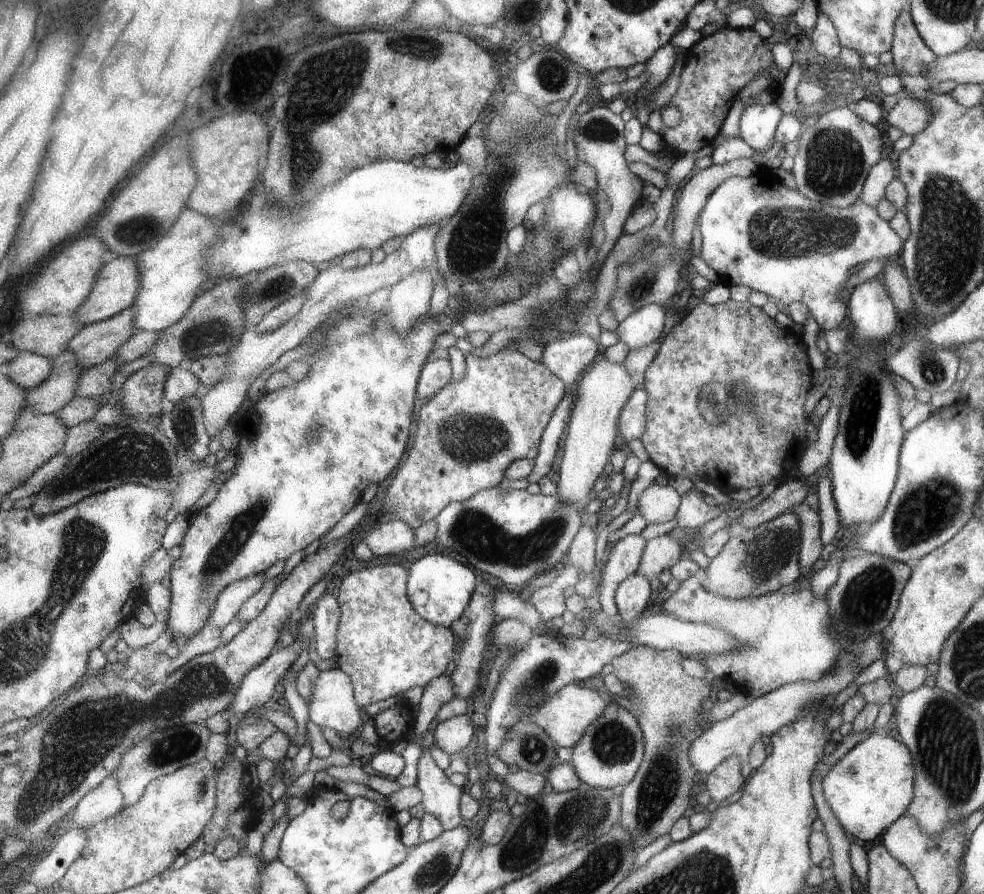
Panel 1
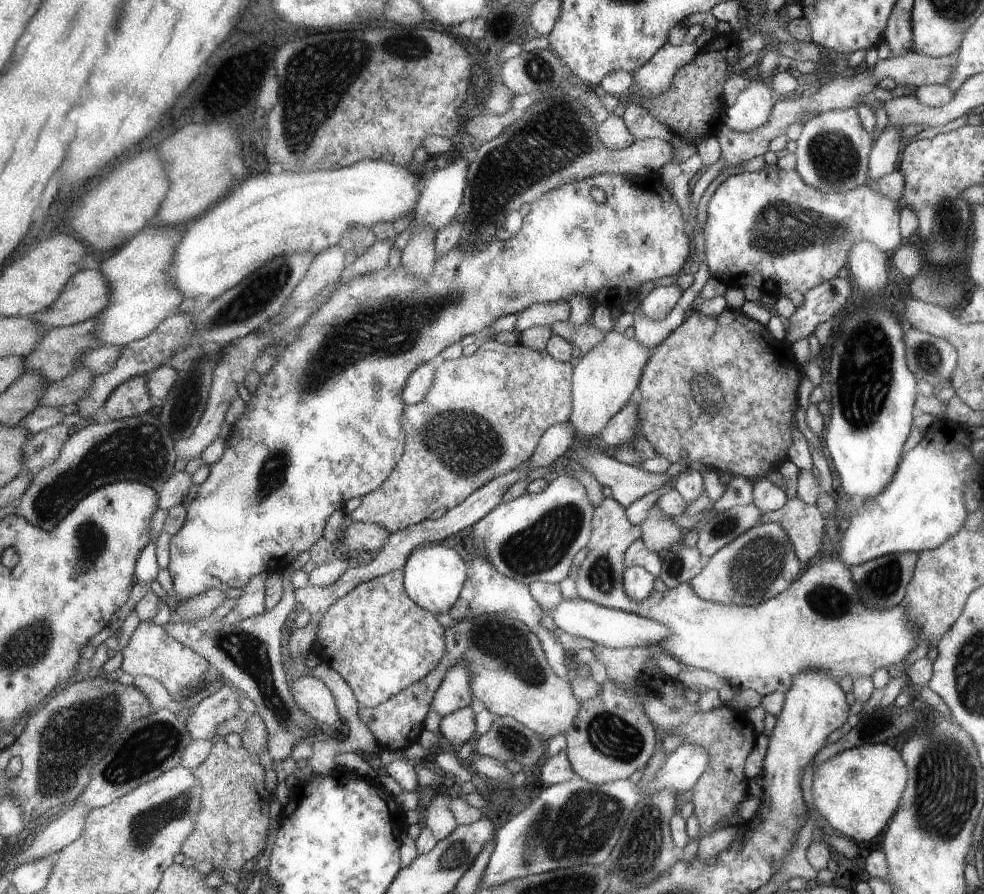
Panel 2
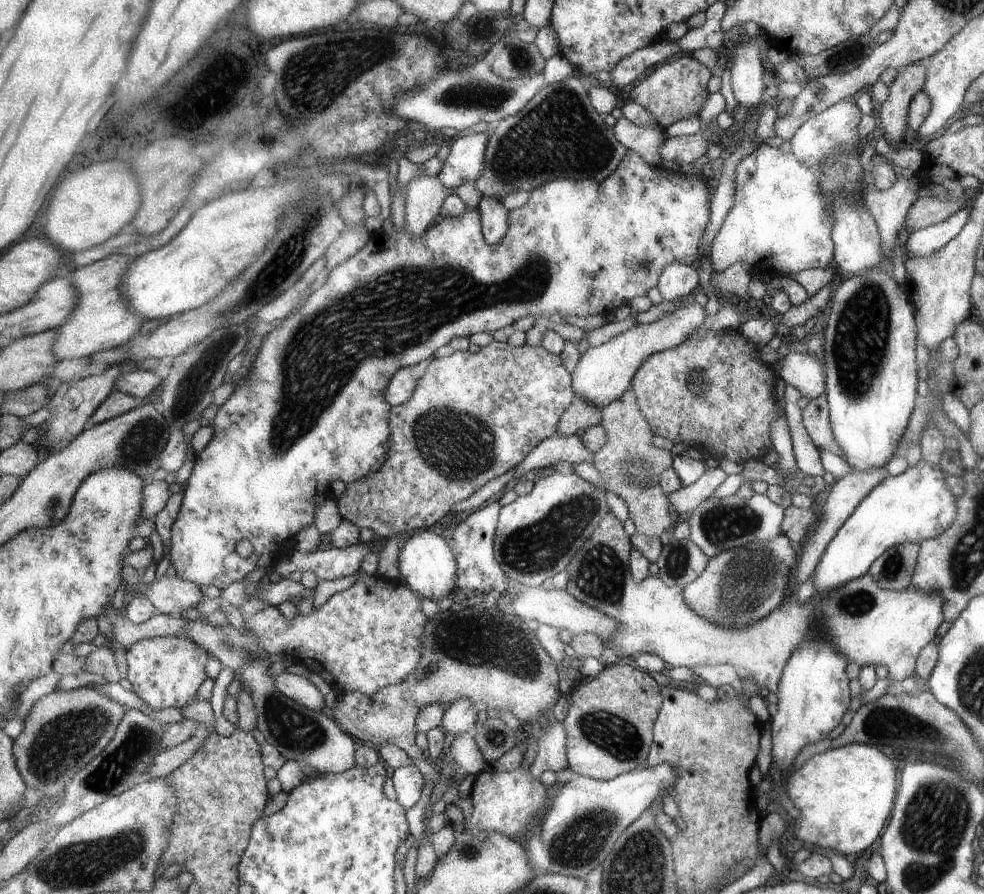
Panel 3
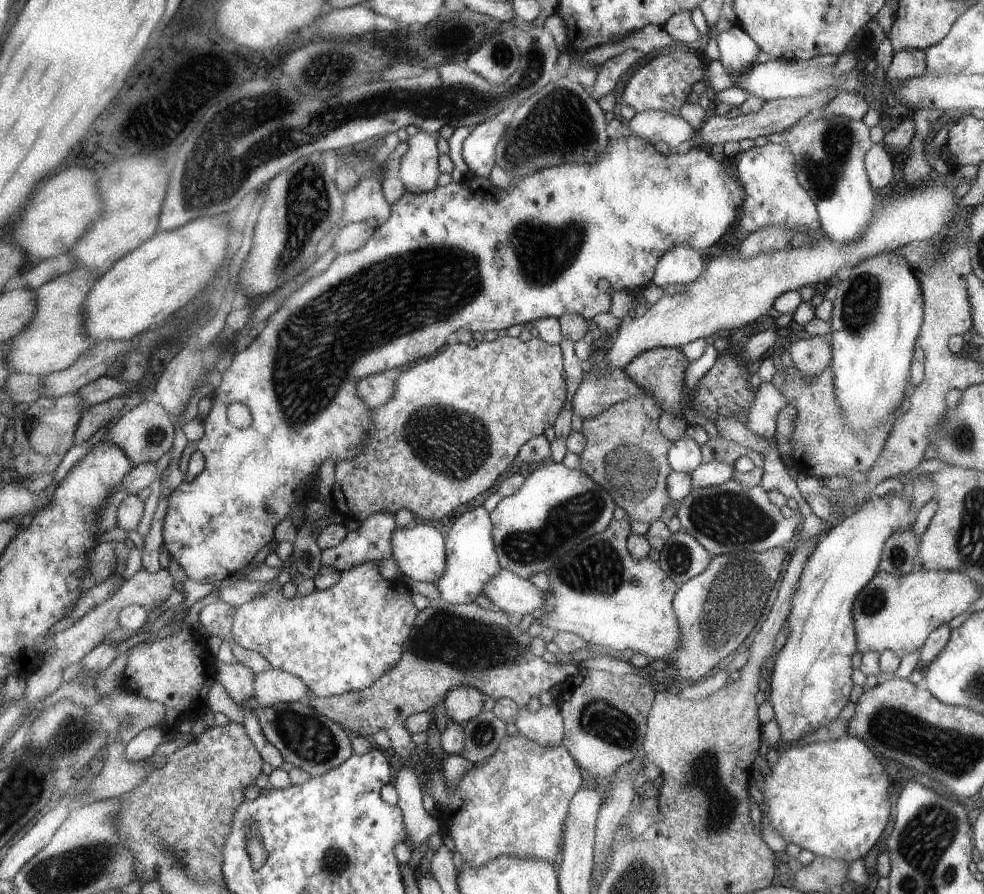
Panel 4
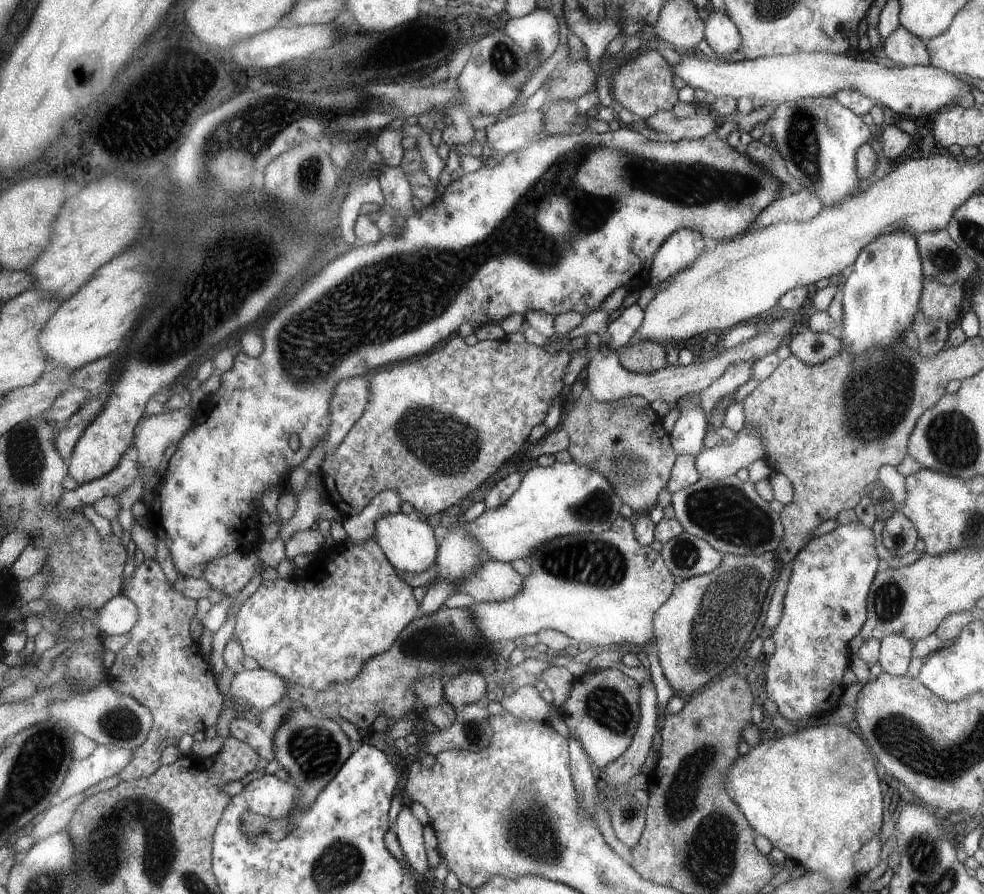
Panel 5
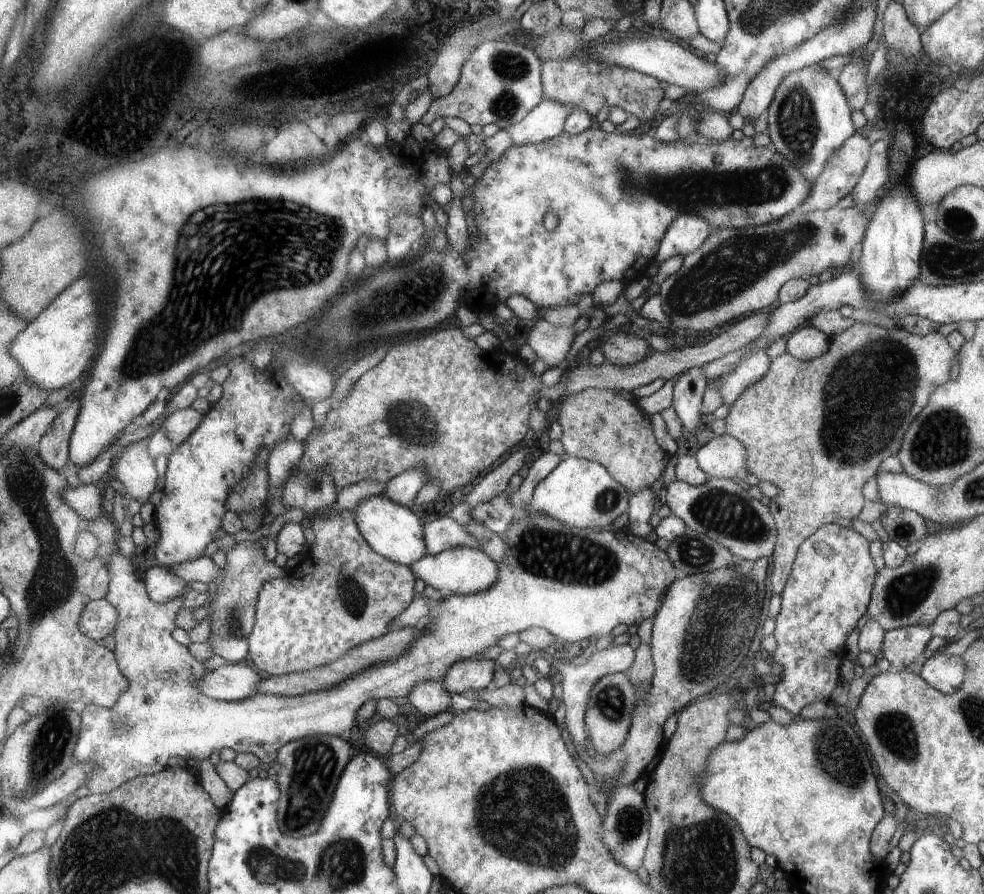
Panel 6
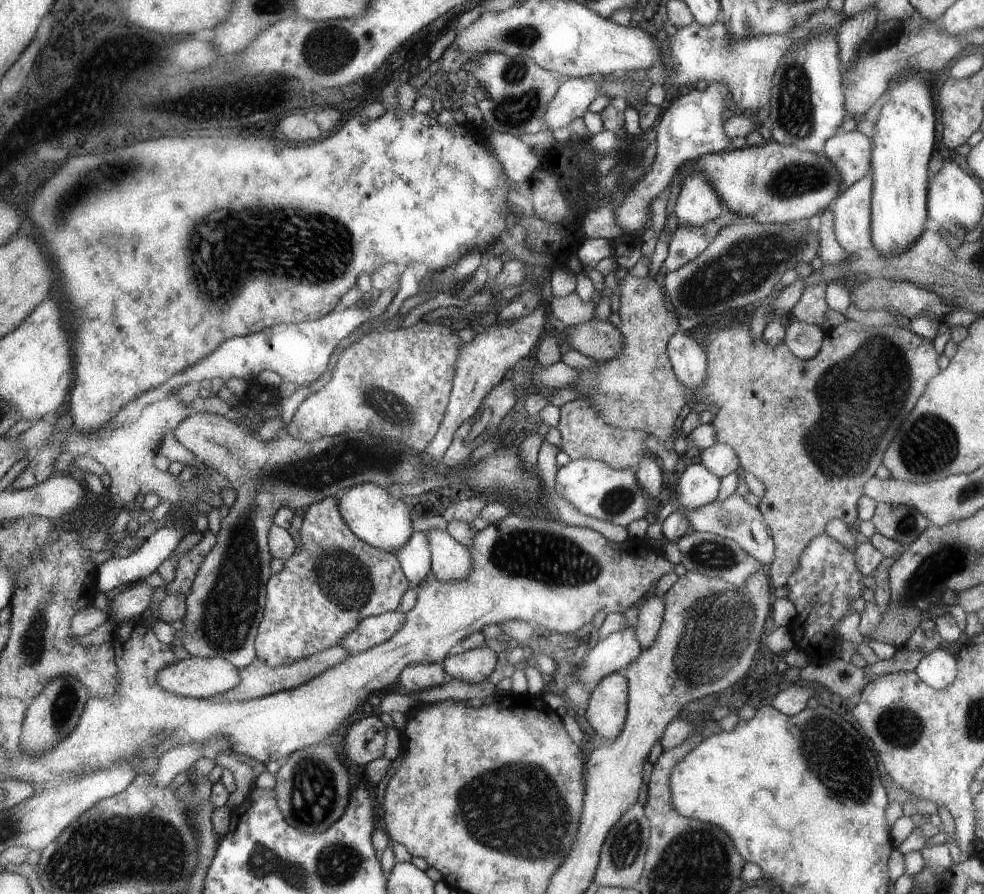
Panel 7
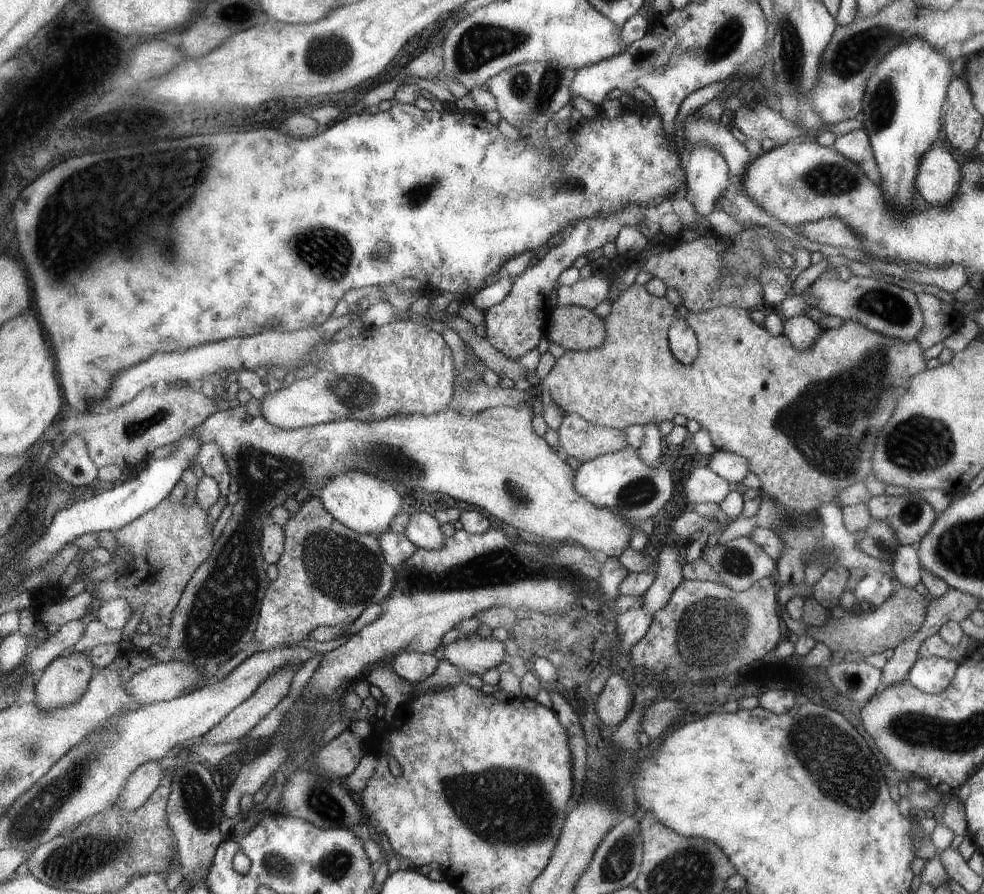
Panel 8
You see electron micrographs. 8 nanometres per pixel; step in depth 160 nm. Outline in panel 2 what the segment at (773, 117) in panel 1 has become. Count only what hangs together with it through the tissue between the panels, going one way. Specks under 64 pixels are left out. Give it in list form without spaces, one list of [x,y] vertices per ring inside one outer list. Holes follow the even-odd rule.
[[[747,72],[744,76],[749,84],[737,95],[732,106],[727,107],[724,124],[732,131],[748,133],[767,120],[775,98],[766,81],[754,72]]]

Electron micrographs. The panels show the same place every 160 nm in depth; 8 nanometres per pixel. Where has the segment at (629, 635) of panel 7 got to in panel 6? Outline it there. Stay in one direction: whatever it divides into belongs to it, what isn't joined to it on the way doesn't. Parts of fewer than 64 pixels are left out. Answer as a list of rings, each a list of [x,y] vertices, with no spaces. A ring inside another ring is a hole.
[[[613,642],[606,647],[597,647],[593,654],[581,665],[567,664],[567,666],[561,666],[561,674],[563,675],[563,695],[561,700],[566,706],[564,724],[577,751],[585,750],[587,740],[590,740],[586,723],[586,708],[593,685],[599,680],[600,676],[625,670],[633,659],[634,650],[627,643],[618,644]]]

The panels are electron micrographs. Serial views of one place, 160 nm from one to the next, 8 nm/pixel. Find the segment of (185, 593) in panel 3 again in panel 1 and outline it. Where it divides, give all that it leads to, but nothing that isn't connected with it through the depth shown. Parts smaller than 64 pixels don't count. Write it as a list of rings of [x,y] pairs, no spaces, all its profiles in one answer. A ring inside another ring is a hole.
[[[265,571],[232,582],[221,593],[217,606],[206,624],[221,628],[229,626],[235,620],[235,616],[237,616],[239,608],[243,606],[243,602],[247,602],[255,592],[259,592],[263,584],[265,584]]]

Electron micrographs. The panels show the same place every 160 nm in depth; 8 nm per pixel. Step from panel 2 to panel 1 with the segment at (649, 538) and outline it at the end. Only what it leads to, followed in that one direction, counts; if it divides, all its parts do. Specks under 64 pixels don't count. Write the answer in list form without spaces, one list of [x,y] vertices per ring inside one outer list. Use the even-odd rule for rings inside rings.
[[[669,533],[646,539],[636,572],[656,585],[658,574],[679,562],[681,546],[677,541],[679,540],[671,537]]]

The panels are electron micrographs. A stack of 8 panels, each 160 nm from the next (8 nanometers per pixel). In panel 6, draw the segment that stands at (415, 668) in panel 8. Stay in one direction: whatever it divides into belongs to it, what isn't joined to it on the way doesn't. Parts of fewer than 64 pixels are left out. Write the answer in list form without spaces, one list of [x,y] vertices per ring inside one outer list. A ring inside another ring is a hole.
[[[423,681],[418,682],[418,686],[412,691],[408,700],[424,718],[430,718],[451,708],[453,702],[451,696],[443,682]]]

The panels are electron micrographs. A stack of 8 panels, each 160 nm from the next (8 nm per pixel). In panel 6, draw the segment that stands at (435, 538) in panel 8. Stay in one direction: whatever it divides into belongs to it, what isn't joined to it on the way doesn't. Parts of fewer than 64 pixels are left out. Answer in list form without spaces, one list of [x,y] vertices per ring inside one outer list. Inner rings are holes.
[[[471,547],[452,548],[442,553],[423,557],[410,566],[427,585],[439,590],[451,590],[455,595],[474,595],[489,590],[498,581],[499,562],[485,551]]]

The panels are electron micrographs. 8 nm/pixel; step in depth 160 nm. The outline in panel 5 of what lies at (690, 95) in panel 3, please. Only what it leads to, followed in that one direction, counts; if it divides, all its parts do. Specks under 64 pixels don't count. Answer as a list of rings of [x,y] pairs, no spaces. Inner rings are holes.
[[[649,51],[637,56],[631,61],[625,61],[629,63],[621,66],[614,75],[612,75],[613,82],[609,82],[609,84],[612,85],[615,102],[620,103],[625,110],[633,113],[637,118],[643,118],[644,120],[659,111],[669,111],[671,106],[677,102],[677,92],[675,92],[675,88],[671,86],[671,72],[669,72],[669,66],[667,66],[665,59],[663,59],[657,51]]]

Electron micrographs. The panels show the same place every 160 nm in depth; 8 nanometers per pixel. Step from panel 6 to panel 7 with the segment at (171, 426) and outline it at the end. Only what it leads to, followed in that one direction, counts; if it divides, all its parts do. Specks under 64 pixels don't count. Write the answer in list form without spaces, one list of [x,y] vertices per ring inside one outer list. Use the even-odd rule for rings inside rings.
[[[196,412],[184,418],[174,431],[183,446],[200,458],[220,481],[228,482],[237,493],[235,503],[229,509],[227,517],[221,521],[217,544],[199,567],[192,591],[186,598],[188,613],[183,620],[183,646],[194,656],[224,658],[238,669],[246,669],[258,657],[256,638],[266,612],[268,585],[274,576],[271,570],[274,556],[270,551],[269,530],[274,525],[275,514],[283,506],[302,514],[311,505],[317,505],[325,498],[343,493],[355,485],[375,483],[389,488],[393,484],[415,483],[421,479],[430,482],[432,475],[445,475],[454,468],[444,468],[441,462],[438,470],[431,473],[420,462],[421,452],[416,453],[399,441],[382,439],[365,431],[345,431],[343,434],[323,437],[313,442],[303,442],[289,433],[279,434],[278,439],[265,444],[249,428],[243,427],[239,421],[223,415]]]

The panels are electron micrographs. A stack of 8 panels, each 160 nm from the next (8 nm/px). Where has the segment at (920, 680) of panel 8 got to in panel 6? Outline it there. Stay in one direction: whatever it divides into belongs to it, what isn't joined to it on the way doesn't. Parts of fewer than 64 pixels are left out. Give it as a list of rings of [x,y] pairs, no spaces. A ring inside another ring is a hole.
[[[932,654],[920,665],[917,673],[930,687],[950,695],[962,685],[965,670],[961,655]]]

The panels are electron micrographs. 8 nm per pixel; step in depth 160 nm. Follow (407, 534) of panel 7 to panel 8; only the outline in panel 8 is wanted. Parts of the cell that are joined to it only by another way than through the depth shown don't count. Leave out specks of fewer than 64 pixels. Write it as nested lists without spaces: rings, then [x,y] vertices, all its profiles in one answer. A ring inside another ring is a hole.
[[[349,471],[335,475],[315,492],[322,498],[326,509],[331,511],[339,522],[357,532],[377,538],[390,531],[391,522],[402,512],[404,501],[402,494],[393,487],[393,483],[363,471]]]

